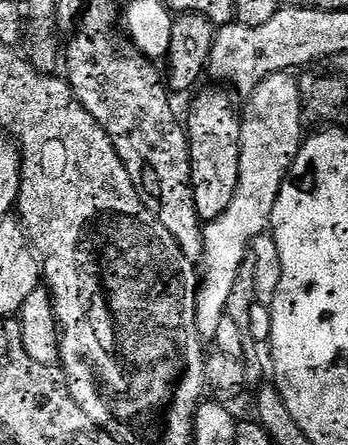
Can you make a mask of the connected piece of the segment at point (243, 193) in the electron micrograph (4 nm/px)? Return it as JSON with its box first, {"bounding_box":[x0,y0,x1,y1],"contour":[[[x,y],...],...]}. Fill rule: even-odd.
{"bounding_box":[197,73,304,339],"contour":[[[273,73],[268,75],[256,87],[254,93],[245,98],[246,110],[241,110],[242,130],[240,131],[240,179],[236,187],[236,195],[232,195],[232,203],[228,203],[228,211],[215,221],[205,222],[202,238],[204,251],[200,268],[200,284],[197,289],[198,329],[203,338],[214,339],[222,317],[227,316],[226,304],[238,285],[238,276],[242,273],[242,264],[247,264],[248,254],[258,236],[270,229],[270,216],[276,207],[276,199],[280,195],[280,187],[290,176],[290,168],[296,155],[302,149],[304,140],[304,122],[302,120],[302,100],[298,90],[298,77],[290,73]]]}

